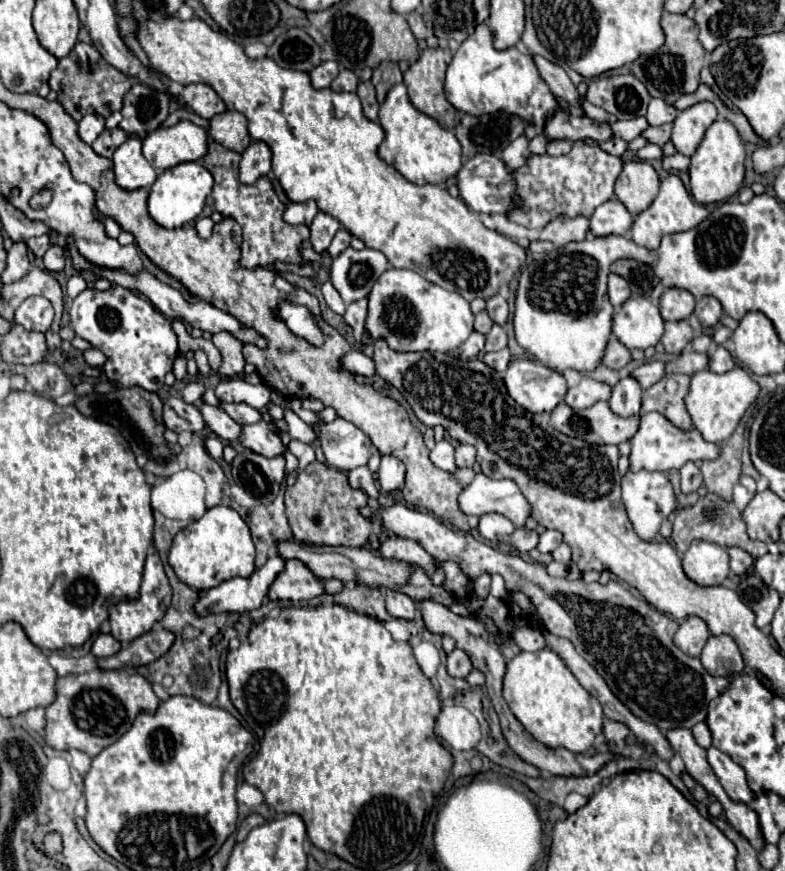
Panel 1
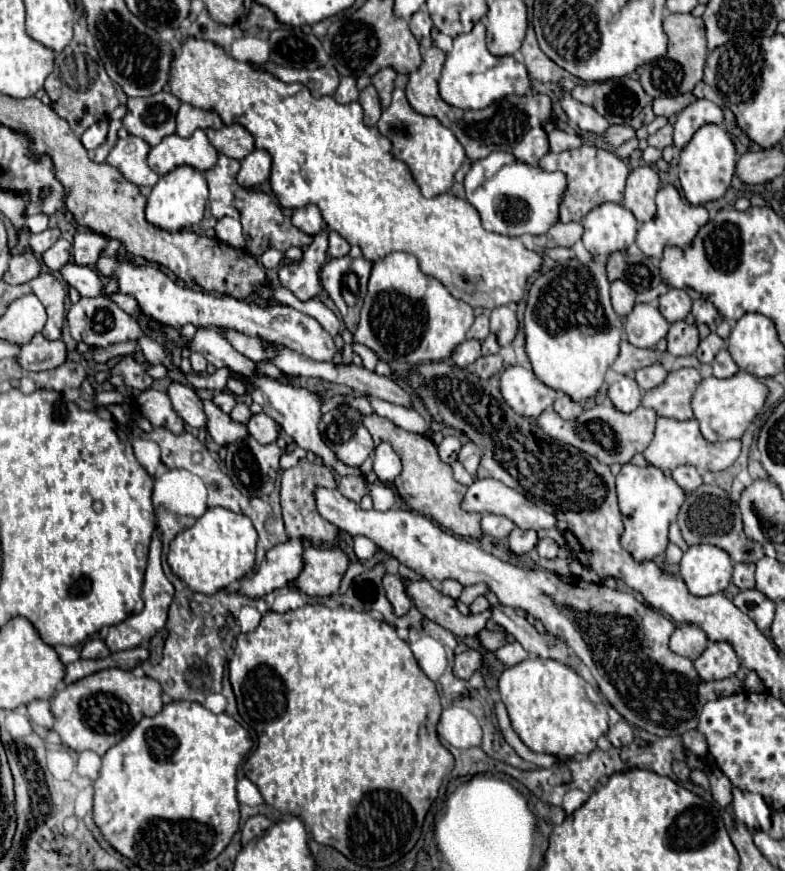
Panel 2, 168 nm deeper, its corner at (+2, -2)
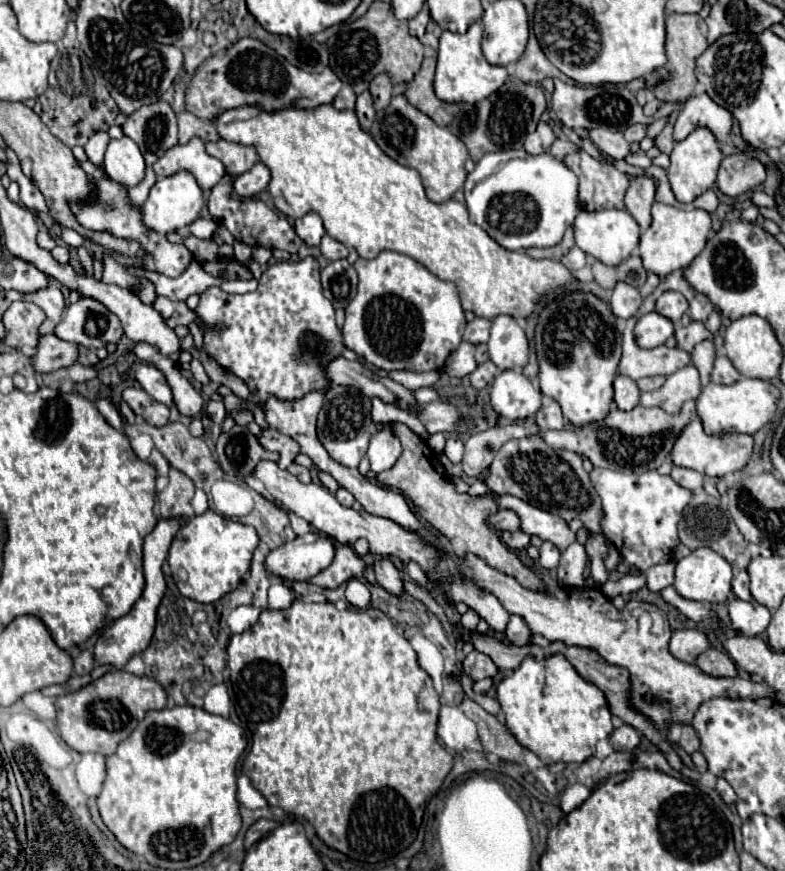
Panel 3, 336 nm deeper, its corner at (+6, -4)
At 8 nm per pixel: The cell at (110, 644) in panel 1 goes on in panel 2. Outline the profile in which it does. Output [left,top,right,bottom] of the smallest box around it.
[81,638,111,660]

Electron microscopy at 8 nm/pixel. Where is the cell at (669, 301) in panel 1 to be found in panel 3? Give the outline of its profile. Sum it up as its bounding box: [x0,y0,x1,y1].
[655,292,689,322]

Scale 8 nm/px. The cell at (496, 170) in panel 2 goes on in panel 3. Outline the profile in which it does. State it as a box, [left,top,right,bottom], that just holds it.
[463,150,581,250]

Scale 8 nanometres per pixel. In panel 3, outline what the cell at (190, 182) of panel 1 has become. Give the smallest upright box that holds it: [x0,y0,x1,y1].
[141,172,205,234]

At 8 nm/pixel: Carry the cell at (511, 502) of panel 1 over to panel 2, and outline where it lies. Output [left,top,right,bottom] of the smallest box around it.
[461,478,555,530]

